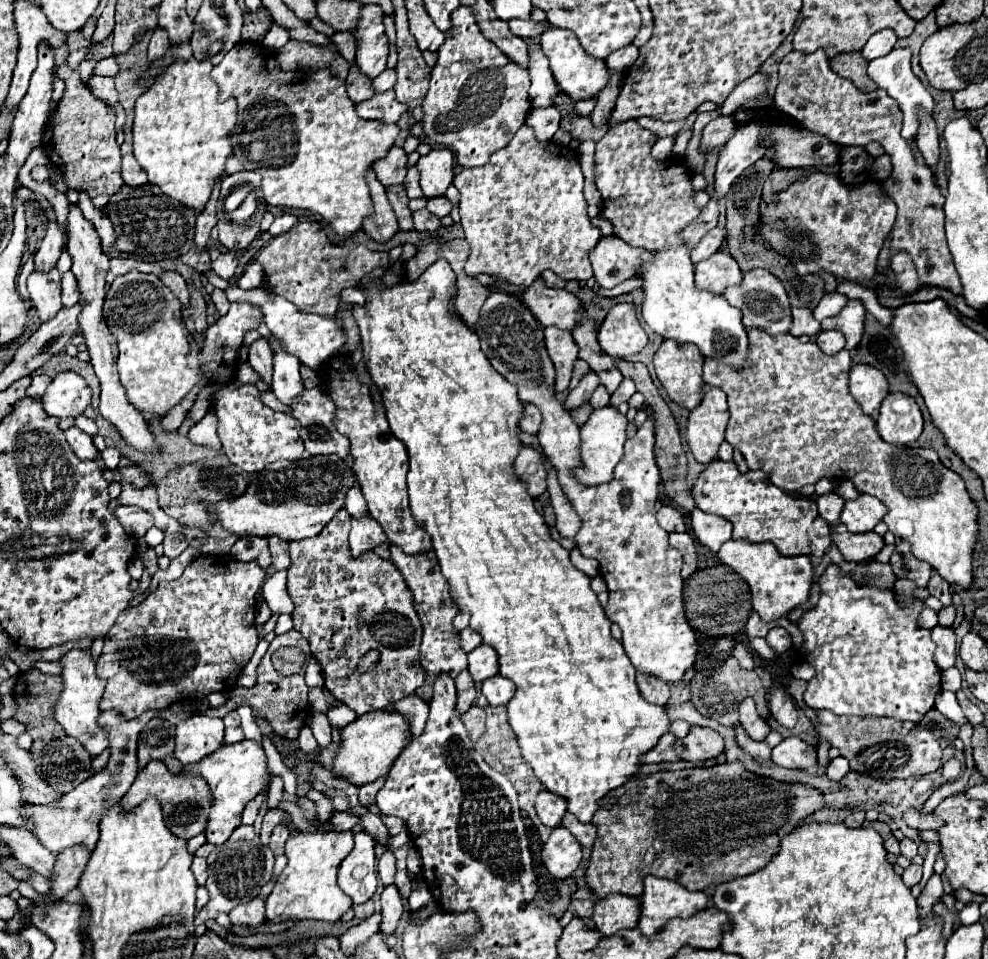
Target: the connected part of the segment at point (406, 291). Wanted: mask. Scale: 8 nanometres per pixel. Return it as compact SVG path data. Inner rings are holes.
M439 260L437 264L429 266L417 282L399 282L393 288L385 288L381 280L375 280L363 292L369 298L369 304L363 308L353 306L353 318L361 330L363 358L367 360L367 368L369 368L373 382L381 390L389 426L393 434L407 446L407 452L409 452L407 484L409 484L411 512L415 520L423 524L425 530L431 534L433 548L441 564L441 572L449 580L451 594L459 610L471 614L469 626L483 636L483 644L493 646L499 654L499 664L501 664L499 674L513 680L517 686L517 692L513 700L507 704L507 710L509 710L509 724L513 732L517 734L525 762L535 770L535 776L543 782L543 786L549 792L567 798L567 810L571 814L575 814L583 824L589 824L593 814L599 810L599 800L605 798L605 794L609 794L611 790L629 782L641 768L641 756L647 754L651 748L655 748L659 738L669 732L671 720L667 716L667 710L665 706L655 706L641 696L637 682L635 682L635 672L633 672L635 668L629 656L625 654L621 642L617 642L611 636L611 622L605 618L603 606L599 604L597 594L589 586L591 578L585 576L581 570L577 570L569 560L569 550L565 550L559 542L551 538L549 526L545 518L535 510L533 498L529 496L525 482L513 470L513 460L517 458L521 444L523 444L519 438L519 420L523 416L523 404L517 398L517 388L511 382L507 382L481 352L477 334L471 328L467 328L461 320L457 320L457 314L451 312L451 304L455 298L453 296L455 274L451 266L445 260Z

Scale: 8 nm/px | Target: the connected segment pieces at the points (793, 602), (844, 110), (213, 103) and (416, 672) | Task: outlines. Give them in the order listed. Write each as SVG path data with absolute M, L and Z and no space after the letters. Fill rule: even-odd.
M729 540L717 552L719 560L733 568L751 590L753 610L763 622L773 622L787 616L793 608L809 600L809 590L813 584L813 566L807 556L785 558L777 552L773 544L751 544L747 540Z
M823 50L813 54L787 54L779 64L779 86L775 90L775 106L789 114L791 118L799 120L807 130L817 130L825 134L831 142L843 146L867 146L869 142L879 142L885 152L891 156L893 174L889 184L881 186L881 190L897 204L897 220L893 230L887 234L885 244L879 252L877 272L891 274L891 258L897 252L907 252L917 268L917 276L921 284L941 286L951 290L955 296L963 292L959 274L955 270L951 252L945 240L945 214L943 202L945 196L935 186L933 174L927 166L917 164L909 144L901 138L901 110L885 90L875 92L861 92L853 86L853 82L837 76L831 66L829 58L825 58Z
M195 58L175 62L161 74L155 84L137 98L135 122L133 122L133 150L141 168L149 176L149 184L157 186L165 196L181 202L183 206L201 212L211 198L211 190L217 180L225 178L225 162L233 154L233 144L227 140L237 122L237 102L217 102L219 86L211 80L209 62L197 62Z
M339 510L333 522L329 522L329 526L315 538L289 542L291 566L287 570L287 592L295 604L291 614L293 626L309 640L311 654L321 662L325 688L357 716L363 716L379 708L389 708L397 700L413 694L425 682L425 670L419 664L423 628L413 606L413 594L395 564L377 554L363 554L361 558L349 554L349 522L351 516L347 510ZM371 650L379 652L377 666L359 672L359 660Z

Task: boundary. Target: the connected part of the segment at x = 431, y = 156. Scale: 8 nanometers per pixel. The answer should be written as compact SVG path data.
M435 148L427 156L419 158L417 168L421 172L421 188L425 198L445 196L455 176L455 156L447 148Z

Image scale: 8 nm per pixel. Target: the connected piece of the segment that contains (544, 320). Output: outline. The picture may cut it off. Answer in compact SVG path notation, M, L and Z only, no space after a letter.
M541 278L523 292L525 294L521 300L545 328L557 326L561 330L573 330L579 324L579 310L583 308L583 304L571 292L547 288Z

